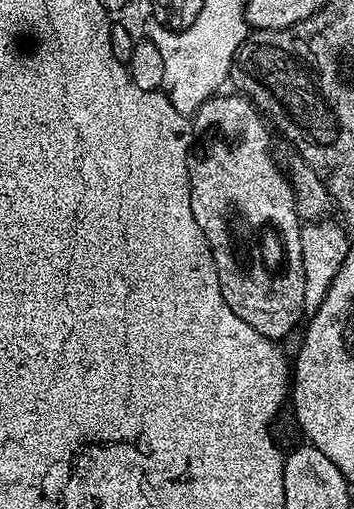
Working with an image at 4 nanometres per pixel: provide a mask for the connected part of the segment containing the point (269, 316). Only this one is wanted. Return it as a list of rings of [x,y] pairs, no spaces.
[[[219,92],[203,102],[193,115],[194,129],[203,130],[187,167],[193,216],[201,232],[205,232],[225,304],[249,328],[257,328],[261,336],[283,340],[304,317],[305,268],[301,264],[301,219],[295,207],[295,193],[280,163],[271,159],[272,131],[259,109],[238,92],[225,93]]]

